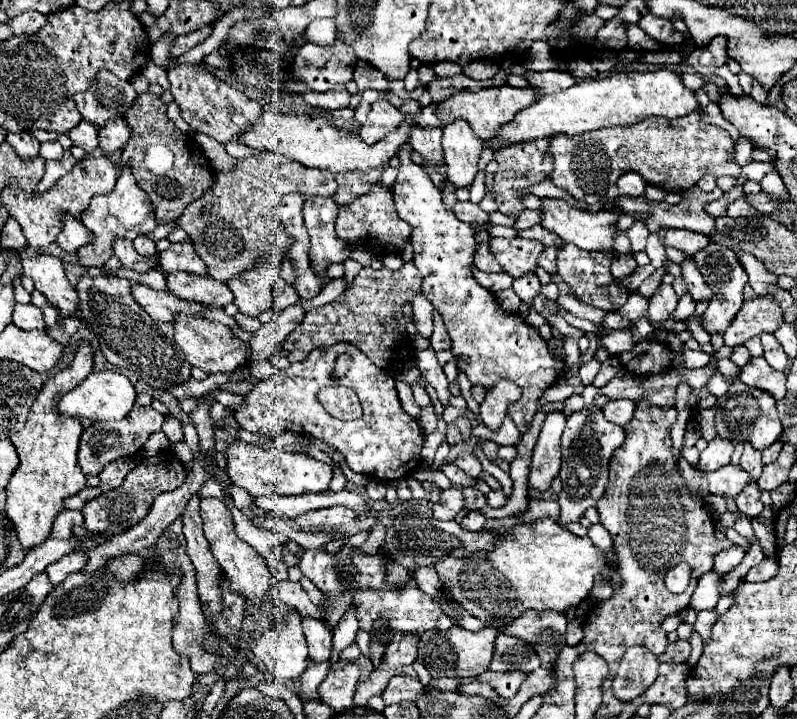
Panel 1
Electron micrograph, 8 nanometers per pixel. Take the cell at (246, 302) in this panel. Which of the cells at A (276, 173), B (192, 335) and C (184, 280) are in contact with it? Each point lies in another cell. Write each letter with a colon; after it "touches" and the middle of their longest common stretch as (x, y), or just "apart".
A: touches (250, 268)
B: apart
C: touches (230, 290)

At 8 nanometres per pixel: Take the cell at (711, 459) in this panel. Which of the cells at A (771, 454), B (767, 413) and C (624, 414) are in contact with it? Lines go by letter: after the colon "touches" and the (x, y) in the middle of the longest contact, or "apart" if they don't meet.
A: apart
B: touches (724, 438)
C: apart

